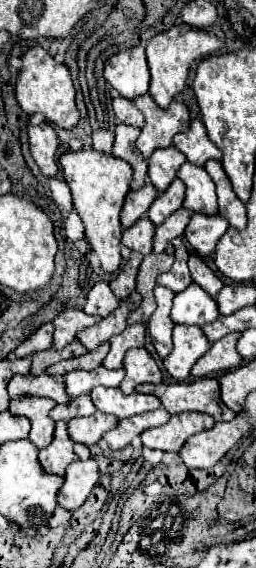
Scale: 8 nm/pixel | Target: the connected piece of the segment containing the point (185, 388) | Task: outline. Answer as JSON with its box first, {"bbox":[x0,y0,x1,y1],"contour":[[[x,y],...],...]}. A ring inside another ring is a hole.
{"bbox":[138,377,236,421],"contour":[[[214,377],[186,381],[186,383],[160,383],[160,385],[138,385],[138,393],[156,395],[162,407],[172,413],[198,411],[212,415],[216,421],[230,421],[236,413],[228,409],[220,399],[220,383]]]}

